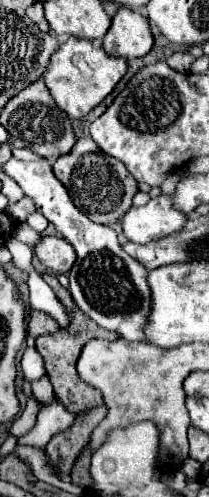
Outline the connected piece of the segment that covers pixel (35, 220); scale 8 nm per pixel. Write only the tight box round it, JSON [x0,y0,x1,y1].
[26,211,48,233]

